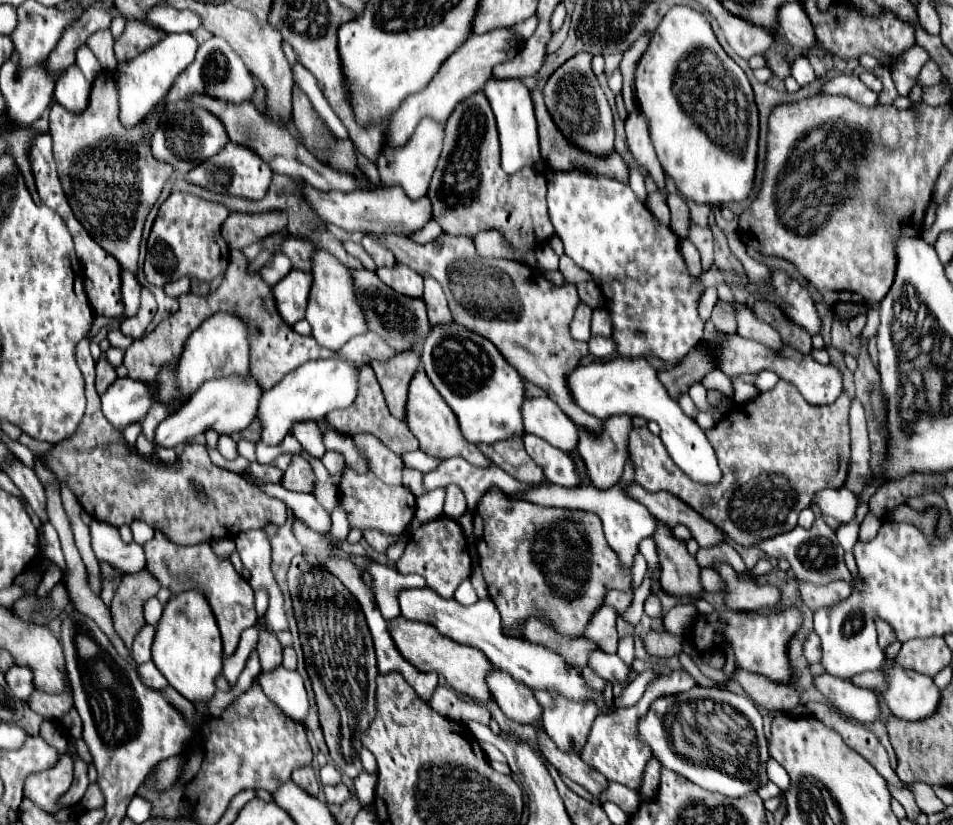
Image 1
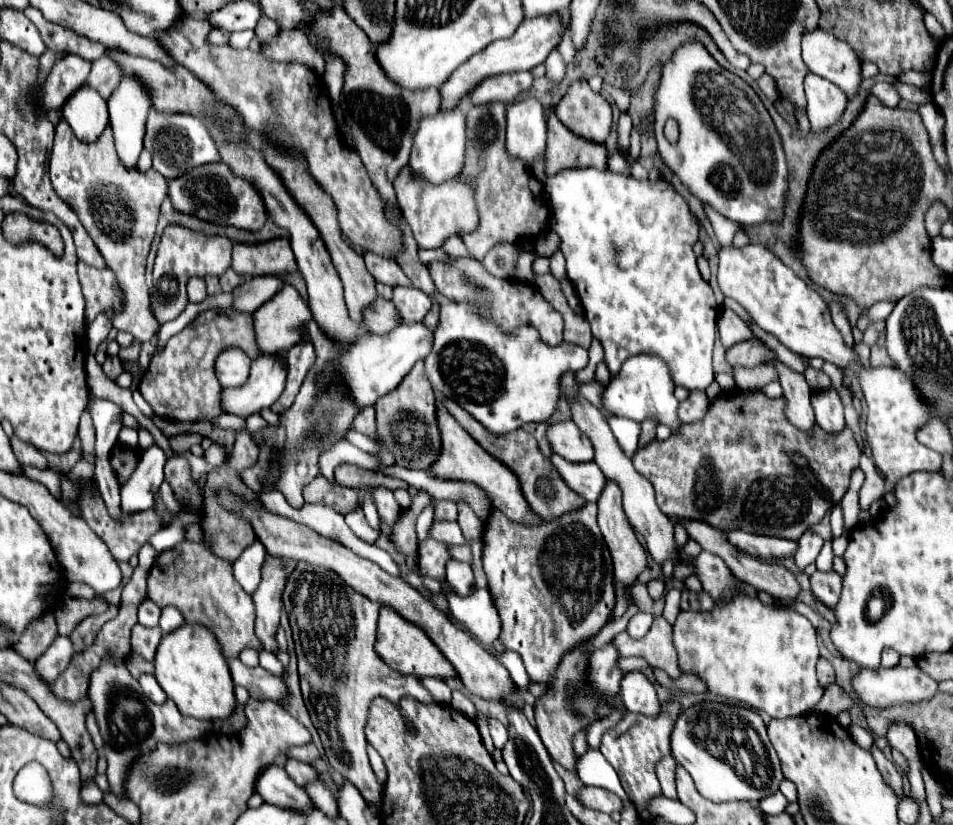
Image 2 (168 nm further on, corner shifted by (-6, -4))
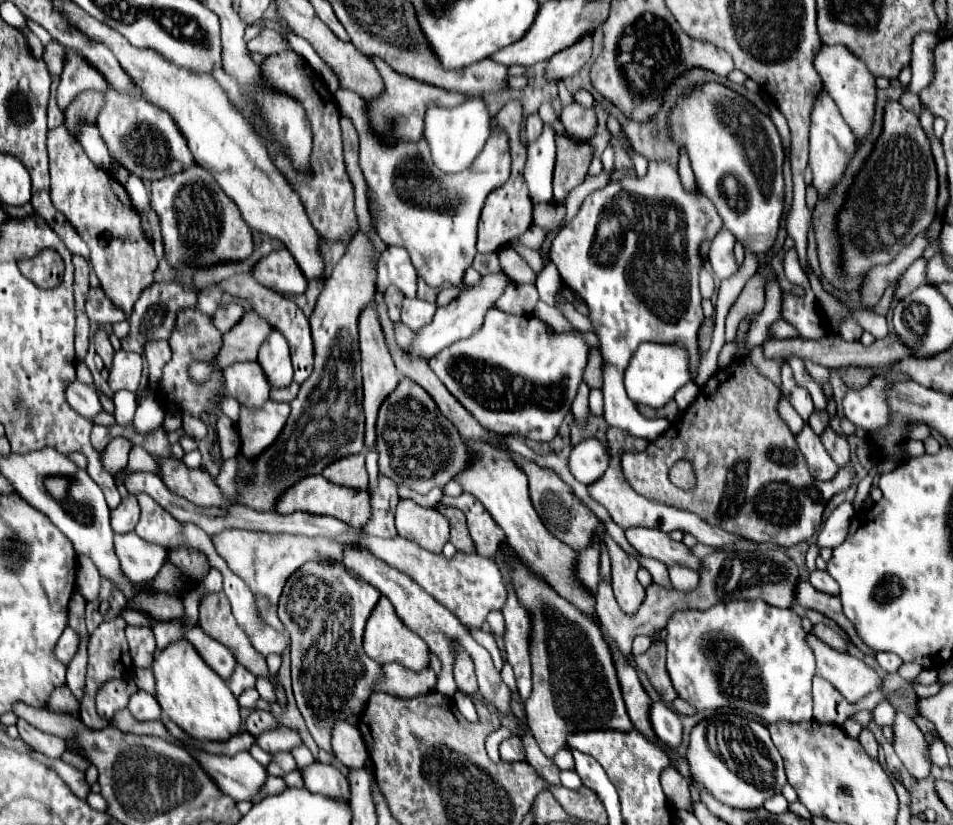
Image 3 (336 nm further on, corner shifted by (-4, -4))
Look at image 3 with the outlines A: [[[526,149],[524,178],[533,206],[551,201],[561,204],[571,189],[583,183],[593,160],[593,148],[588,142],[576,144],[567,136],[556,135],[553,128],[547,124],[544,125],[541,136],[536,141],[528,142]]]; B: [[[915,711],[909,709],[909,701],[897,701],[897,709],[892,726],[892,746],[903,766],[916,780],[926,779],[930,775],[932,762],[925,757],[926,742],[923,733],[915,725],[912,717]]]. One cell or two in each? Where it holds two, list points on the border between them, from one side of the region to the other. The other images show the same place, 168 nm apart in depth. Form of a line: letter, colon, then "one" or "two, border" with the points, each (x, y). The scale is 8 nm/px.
A: two, border (556, 135), (554, 137), (555, 161), (551, 179), (552, 199), (554, 201)
B: one

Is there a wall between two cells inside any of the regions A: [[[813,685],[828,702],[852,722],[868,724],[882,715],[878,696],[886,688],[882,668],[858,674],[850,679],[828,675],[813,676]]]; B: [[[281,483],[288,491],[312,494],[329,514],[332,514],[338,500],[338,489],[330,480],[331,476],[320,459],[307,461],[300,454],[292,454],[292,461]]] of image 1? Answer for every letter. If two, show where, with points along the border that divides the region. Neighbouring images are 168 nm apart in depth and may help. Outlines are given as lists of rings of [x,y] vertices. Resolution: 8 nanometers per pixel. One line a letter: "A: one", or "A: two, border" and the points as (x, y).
A: two, border (850, 680), (857, 686), (872, 689), (878, 695)
B: two, border (308, 461), (316, 479), (312, 494)

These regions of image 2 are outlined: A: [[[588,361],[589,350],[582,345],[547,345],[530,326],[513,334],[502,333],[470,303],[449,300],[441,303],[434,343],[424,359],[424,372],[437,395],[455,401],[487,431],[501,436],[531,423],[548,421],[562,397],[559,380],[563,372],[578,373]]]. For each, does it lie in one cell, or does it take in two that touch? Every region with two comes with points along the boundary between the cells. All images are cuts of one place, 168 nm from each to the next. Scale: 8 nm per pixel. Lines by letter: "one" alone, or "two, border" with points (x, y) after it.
A: one

